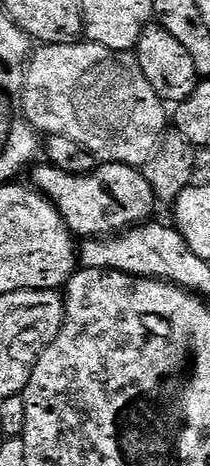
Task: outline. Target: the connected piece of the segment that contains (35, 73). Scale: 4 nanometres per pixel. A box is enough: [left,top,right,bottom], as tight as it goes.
[21,39,169,165]

